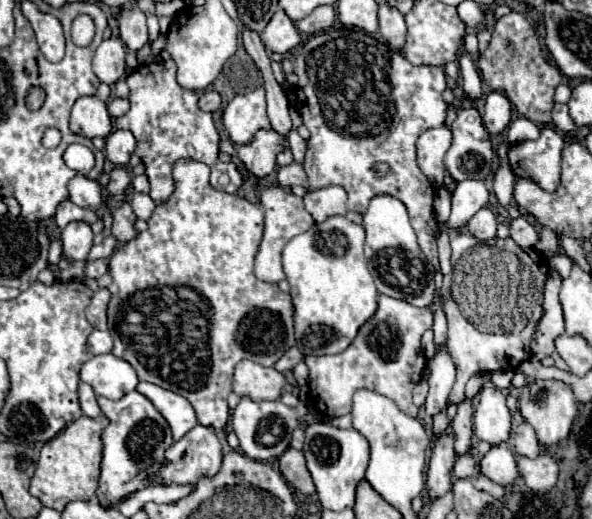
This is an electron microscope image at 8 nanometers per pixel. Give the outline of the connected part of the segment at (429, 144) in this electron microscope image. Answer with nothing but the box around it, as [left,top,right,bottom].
[418,124,452,186]

